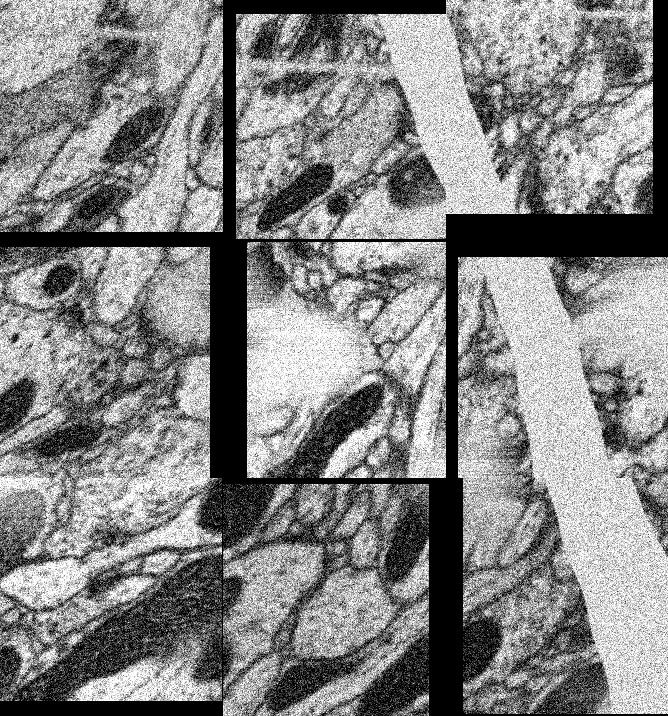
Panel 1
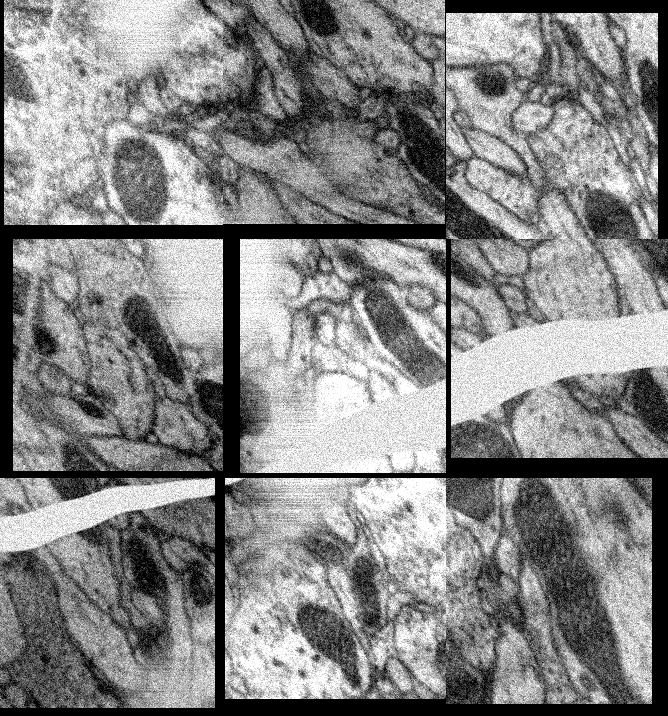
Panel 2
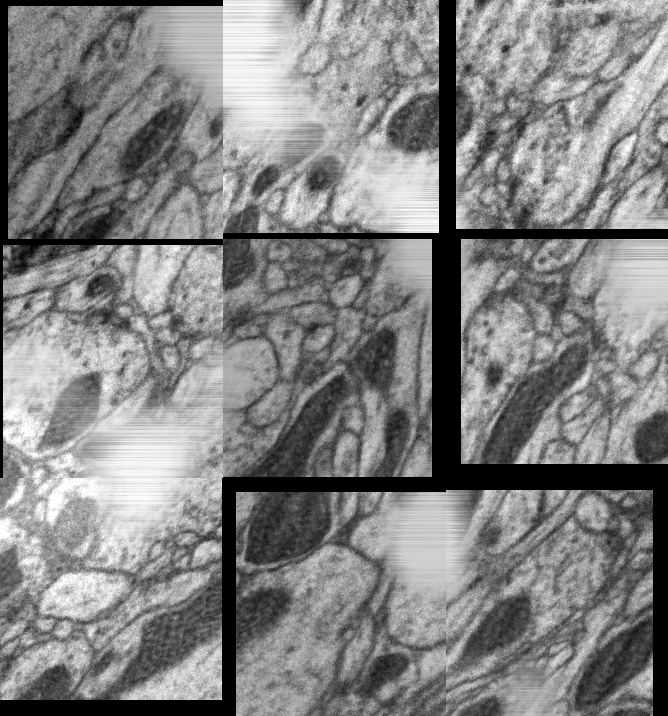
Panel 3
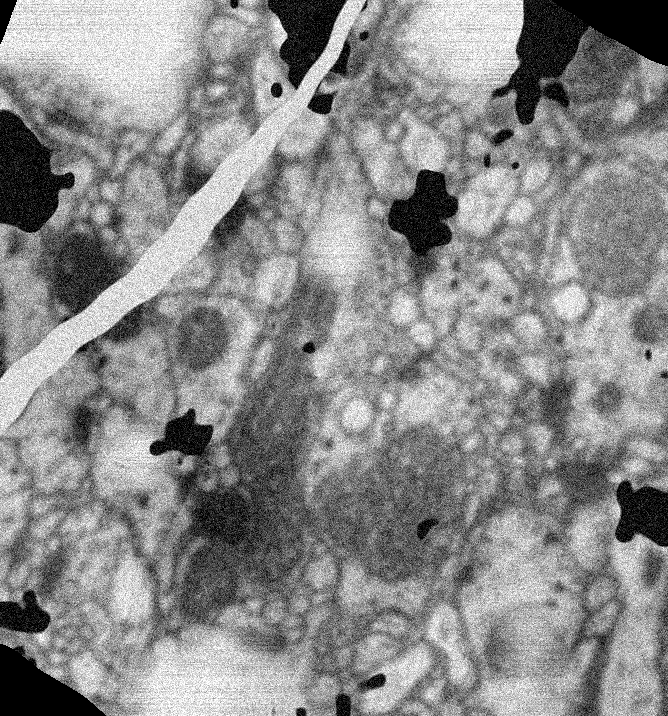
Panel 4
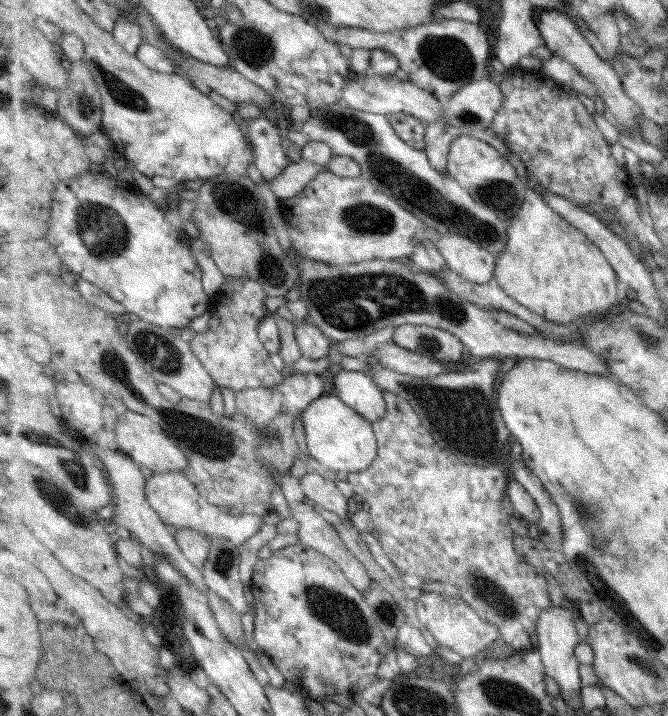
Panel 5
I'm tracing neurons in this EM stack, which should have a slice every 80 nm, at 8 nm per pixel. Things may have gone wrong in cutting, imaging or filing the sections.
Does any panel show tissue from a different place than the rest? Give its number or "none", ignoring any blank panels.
4

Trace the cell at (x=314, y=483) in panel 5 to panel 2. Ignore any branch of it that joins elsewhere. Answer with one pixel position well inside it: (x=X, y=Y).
(x=335, y=517)

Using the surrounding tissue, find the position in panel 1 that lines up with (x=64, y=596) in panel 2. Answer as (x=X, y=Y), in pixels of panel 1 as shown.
(x=66, y=120)

